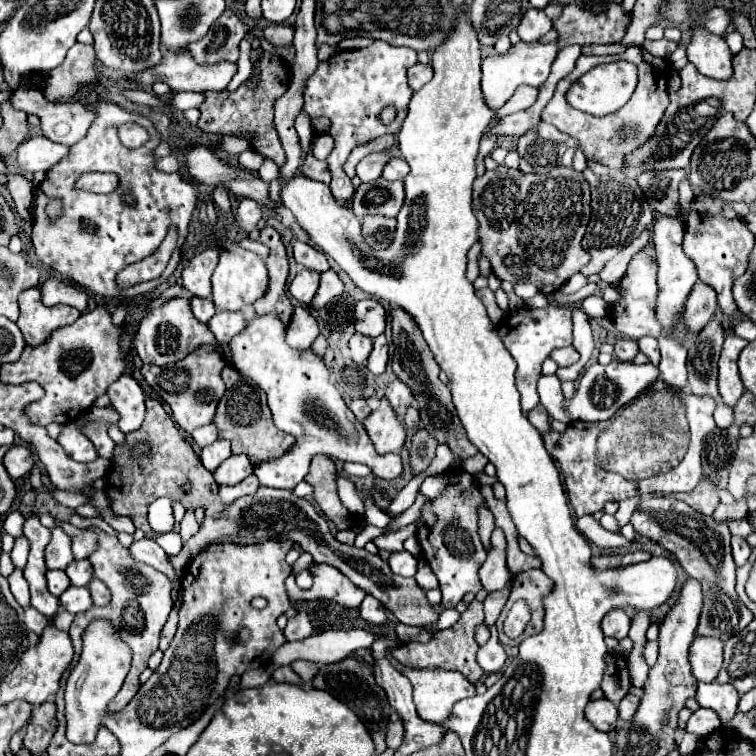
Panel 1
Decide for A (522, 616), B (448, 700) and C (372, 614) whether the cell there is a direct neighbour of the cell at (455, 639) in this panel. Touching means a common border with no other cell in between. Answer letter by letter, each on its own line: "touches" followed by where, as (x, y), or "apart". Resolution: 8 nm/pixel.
A: apart
B: touches (444, 669)
C: apart

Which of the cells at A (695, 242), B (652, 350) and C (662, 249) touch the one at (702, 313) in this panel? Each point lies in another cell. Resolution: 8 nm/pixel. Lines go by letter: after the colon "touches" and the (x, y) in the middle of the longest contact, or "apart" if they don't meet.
A: touches (712, 289)
B: apart
C: touches (686, 298)

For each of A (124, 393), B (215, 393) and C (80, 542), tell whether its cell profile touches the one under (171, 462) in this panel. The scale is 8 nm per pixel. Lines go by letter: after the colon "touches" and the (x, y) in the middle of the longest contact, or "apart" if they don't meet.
A: touches (143, 419)
B: touches (176, 424)
C: apart

